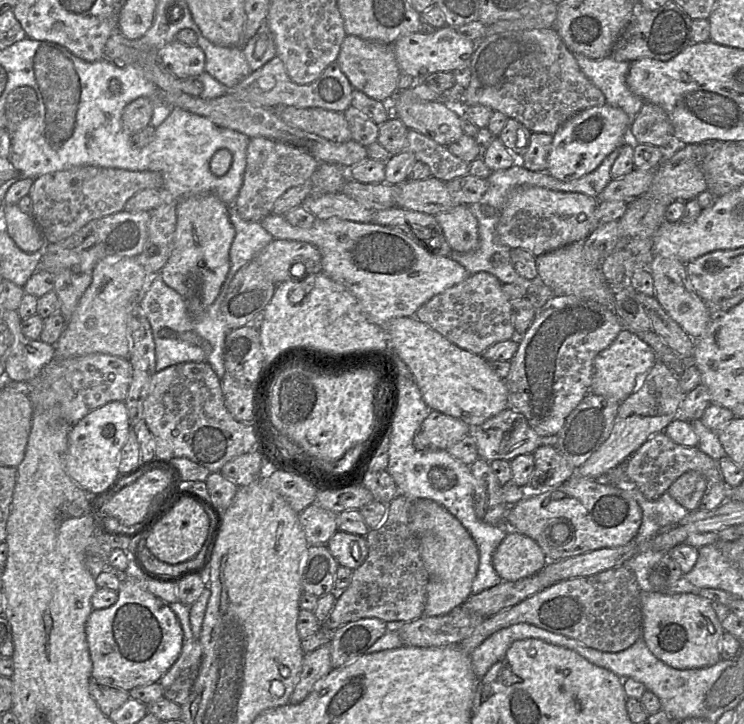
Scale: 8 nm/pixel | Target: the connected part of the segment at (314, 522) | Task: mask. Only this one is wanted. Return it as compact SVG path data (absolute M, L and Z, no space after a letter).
M312 504L299 514L299 522L309 545L327 545L338 531L336 513Z

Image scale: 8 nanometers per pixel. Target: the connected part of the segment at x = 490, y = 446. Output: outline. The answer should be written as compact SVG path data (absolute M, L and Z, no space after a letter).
M509 408L477 426L470 426L469 434L476 441L479 458L488 462L511 461L522 454L532 454L541 446L541 437L526 418Z

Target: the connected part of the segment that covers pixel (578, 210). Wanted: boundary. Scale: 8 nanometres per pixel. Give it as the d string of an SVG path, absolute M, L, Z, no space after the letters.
M520 186L509 195L496 227L499 241L509 248L522 248L539 256L563 246L583 242L593 229L593 215L599 205L597 197L577 192L560 192L536 186Z

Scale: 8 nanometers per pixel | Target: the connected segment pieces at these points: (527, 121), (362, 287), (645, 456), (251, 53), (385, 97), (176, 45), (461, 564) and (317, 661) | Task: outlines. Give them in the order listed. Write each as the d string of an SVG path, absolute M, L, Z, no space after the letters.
M554 27L543 28L543 29L531 29L531 30L521 30L521 31L507 31L498 34L492 34L487 37L483 37L476 42L476 49L471 57L470 69L471 69L471 80L465 89L462 89L462 106L472 106L472 105L483 105L491 108L494 111L499 111L505 114L508 118L515 119L522 123L527 129L532 133L547 133L554 135L556 131L571 117L577 113L586 110L588 108L603 106L606 104L606 99L604 94L599 88L597 88L581 71L573 53L571 53L562 39L558 35Z
M271 213L260 224L275 240L294 240L315 246L321 254L322 273L345 286L358 299L370 320L379 326L395 318L415 316L416 311L432 297L461 283L470 275L450 257L430 253L401 230L373 222L360 223L332 217L318 220L312 227L304 229L292 226L283 215Z
M658 432L645 441L624 462L624 471L627 480L633 482L648 500L657 500L677 478L688 471L700 473L707 482L707 489L699 504L700 510L714 510L728 499L728 487L718 461L703 453L697 446L685 447L675 443L663 432Z
M264 21L254 36L241 46L246 61L252 71L261 68L277 55L273 34Z
M346 35L336 60L354 89L375 100L389 103L398 90L401 70L398 66L392 44L383 44Z
M174 40L159 50L164 67L178 79L197 77L205 71L205 55L197 46Z
M429 499L412 500L409 528L419 539L421 559L429 575L424 616L445 615L472 594L479 565L478 547L456 517Z
M331 642L305 654L300 679L290 697L289 703L301 703L309 695L314 684L331 671Z

